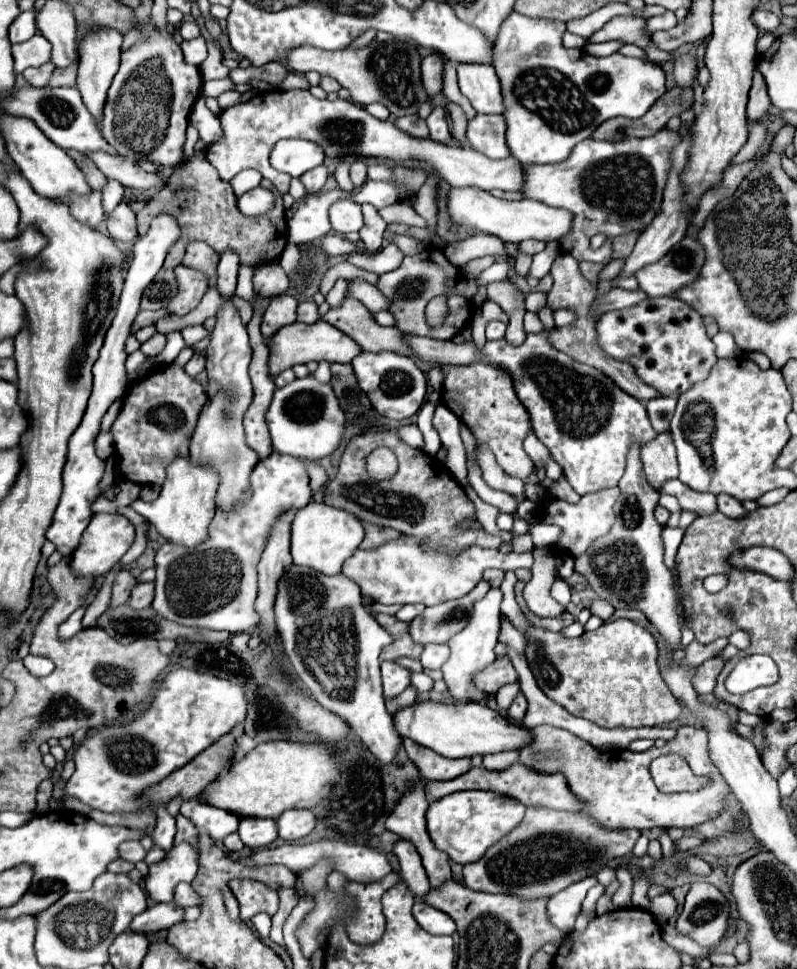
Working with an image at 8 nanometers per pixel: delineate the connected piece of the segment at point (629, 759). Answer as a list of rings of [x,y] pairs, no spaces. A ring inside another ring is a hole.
[[[541,725],[533,729],[533,743],[521,749],[521,763],[535,767],[537,771],[543,773],[549,771],[563,773],[569,781],[571,791],[589,805],[589,809],[583,811],[595,817],[599,825],[607,825],[609,829],[629,829],[629,827],[641,831],[653,827],[689,829],[719,817],[731,793],[719,769],[711,763],[707,731],[697,727],[679,727],[677,737],[665,743],[665,747],[661,749],[651,747],[643,753],[633,753],[629,749],[611,749],[603,753],[595,749],[591,743],[579,739],[577,735],[565,729]],[[669,753],[677,753],[679,757],[683,757],[691,769],[709,779],[709,785],[697,793],[673,793],[673,795],[661,793],[651,779],[649,766],[653,759]],[[537,755],[545,755],[545,759],[537,761]]]

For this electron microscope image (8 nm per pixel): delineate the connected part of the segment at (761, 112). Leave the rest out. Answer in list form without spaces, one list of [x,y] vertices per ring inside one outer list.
[[[753,71],[753,87],[749,93],[749,103],[747,103],[747,117],[749,121],[761,121],[771,107],[769,95],[767,95],[767,83],[761,77],[761,71]]]

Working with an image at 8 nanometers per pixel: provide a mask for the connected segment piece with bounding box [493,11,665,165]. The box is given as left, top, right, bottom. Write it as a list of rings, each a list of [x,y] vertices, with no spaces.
[[[509,13],[497,35],[497,61],[493,67],[501,79],[507,119],[507,145],[511,155],[523,165],[559,163],[569,157],[573,147],[591,137],[591,133],[611,117],[643,117],[649,107],[665,93],[665,73],[657,63],[637,57],[613,53],[609,57],[593,57],[579,49],[567,49],[561,43],[565,33],[563,21],[533,19],[521,13]]]

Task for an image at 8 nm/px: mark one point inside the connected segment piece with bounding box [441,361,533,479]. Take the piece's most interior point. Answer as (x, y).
(481, 395)

